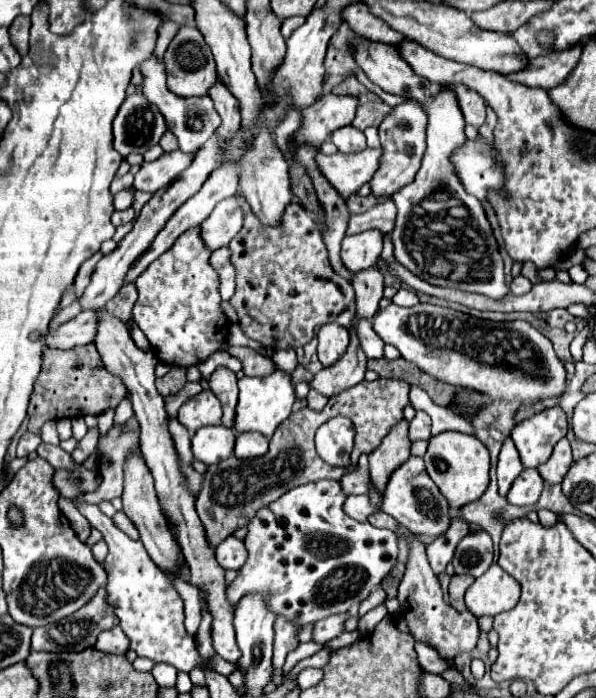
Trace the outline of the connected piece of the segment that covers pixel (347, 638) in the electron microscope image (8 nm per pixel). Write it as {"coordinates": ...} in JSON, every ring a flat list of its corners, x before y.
{"coordinates":[[354,630,353,632,344,632,338,638,331,640,324,644,325,647,330,647,333,649,338,649,341,647,346,647,360,639,359,630]]}

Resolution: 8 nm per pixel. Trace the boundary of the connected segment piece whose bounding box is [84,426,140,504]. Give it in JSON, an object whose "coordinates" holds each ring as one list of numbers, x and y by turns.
{"coordinates":[[122,426,110,428,110,432,100,438,102,484,98,486,96,492,86,494,84,502,100,504,104,500,112,500,116,496,122,496,122,478,124,478,122,466,124,466,124,458,136,448,140,448,138,432,124,432]]}

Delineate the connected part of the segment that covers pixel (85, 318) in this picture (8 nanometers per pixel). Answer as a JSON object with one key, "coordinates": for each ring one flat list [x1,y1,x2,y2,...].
{"coordinates":[[82,310,76,318,44,332,44,340,40,332,32,334,32,340,44,342,46,348,74,348,92,342,94,336,96,336,96,314,92,310]]}

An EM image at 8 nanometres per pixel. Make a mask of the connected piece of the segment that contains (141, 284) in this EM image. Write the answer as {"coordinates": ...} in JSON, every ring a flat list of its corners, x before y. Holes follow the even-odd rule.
{"coordinates":[[200,226,180,235,174,246,154,260,136,280,138,300,134,304,134,322,150,340,152,352,164,364,196,366,222,350,228,338,228,316,222,310,220,280,210,264,210,254,200,238],[172,266,190,272,172,272]]}

